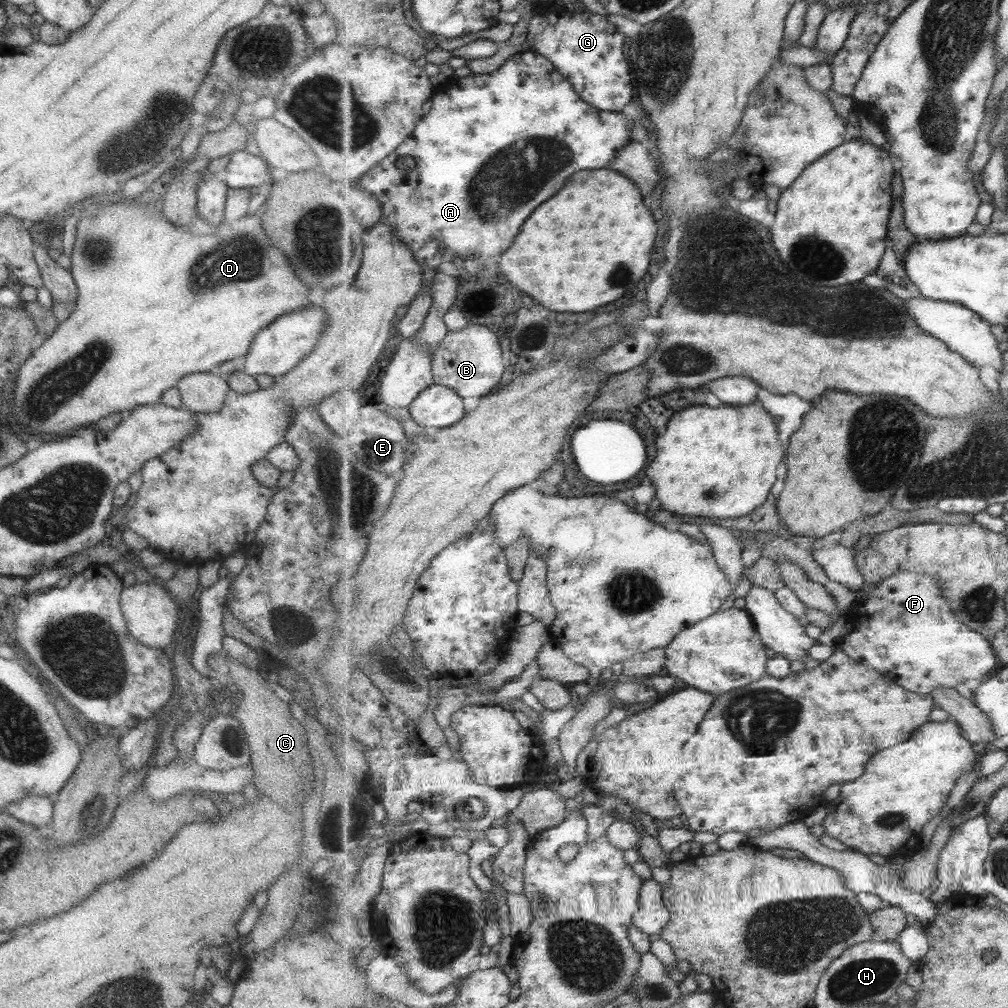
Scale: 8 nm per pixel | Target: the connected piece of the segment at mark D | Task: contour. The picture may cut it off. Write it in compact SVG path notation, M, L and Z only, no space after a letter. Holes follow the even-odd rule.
M227 186L223 210L224 219L223 223L217 224L217 227L205 223L195 214L191 219L189 229L177 229L162 215L151 214L151 211L147 211L145 206L141 209L141 206L137 205L133 199L121 200L120 202L123 204L111 204L107 208L107 212L103 211L99 214L93 214L93 212L89 214L88 210L81 210L85 214L82 214L75 226L73 250L70 254L71 267L68 272L73 278L77 296L69 316L58 323L47 339L34 345L32 354L19 367L11 392L13 394L11 410L17 426L28 430L28 434L34 435L41 432L41 434L64 436L79 427L92 426L100 418L114 412L126 414L134 407L156 404L159 402L161 394L168 388L177 386L182 376L197 372L208 373L211 367L220 365L226 360L245 356L261 328L286 312L307 306L307 300L305 300L307 286L303 286L297 278L293 278L293 272L291 272L289 264L285 262L286 258L279 252L279 249L271 245L269 236L261 225L260 212L253 215L247 214L252 196L259 193L260 190L258 186L251 186L251 188L229 188ZM237 211L241 215L241 220L235 218Z

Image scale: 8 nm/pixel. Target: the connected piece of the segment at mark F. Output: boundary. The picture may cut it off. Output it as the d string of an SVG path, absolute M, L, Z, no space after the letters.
M913 569L897 571L897 576L879 581L868 590L868 597L857 600L847 612L848 620L853 624L849 634L836 645L843 649L855 661L868 665L897 682L897 685L921 695L932 695L937 689L955 689L968 680L985 682L986 676L992 676L999 669L1000 662L984 633L971 629L961 622L953 610L945 592L941 592L939 581L931 575L926 575Z

